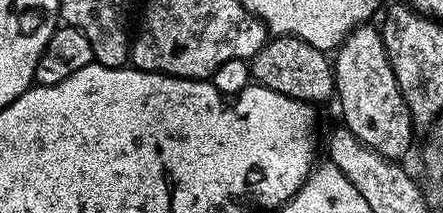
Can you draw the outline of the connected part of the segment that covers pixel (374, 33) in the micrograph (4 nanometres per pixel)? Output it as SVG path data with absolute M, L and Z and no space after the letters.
M359 26L343 40L334 52L334 71L336 73L335 99L340 99L340 112L344 115L343 127L349 128L366 146L370 146L387 160L399 161L412 148L412 132L414 125L412 115L406 106L406 98L398 86L398 78L394 76L394 66L390 66L390 58L386 54L386 46L380 37L380 29L376 26Z

